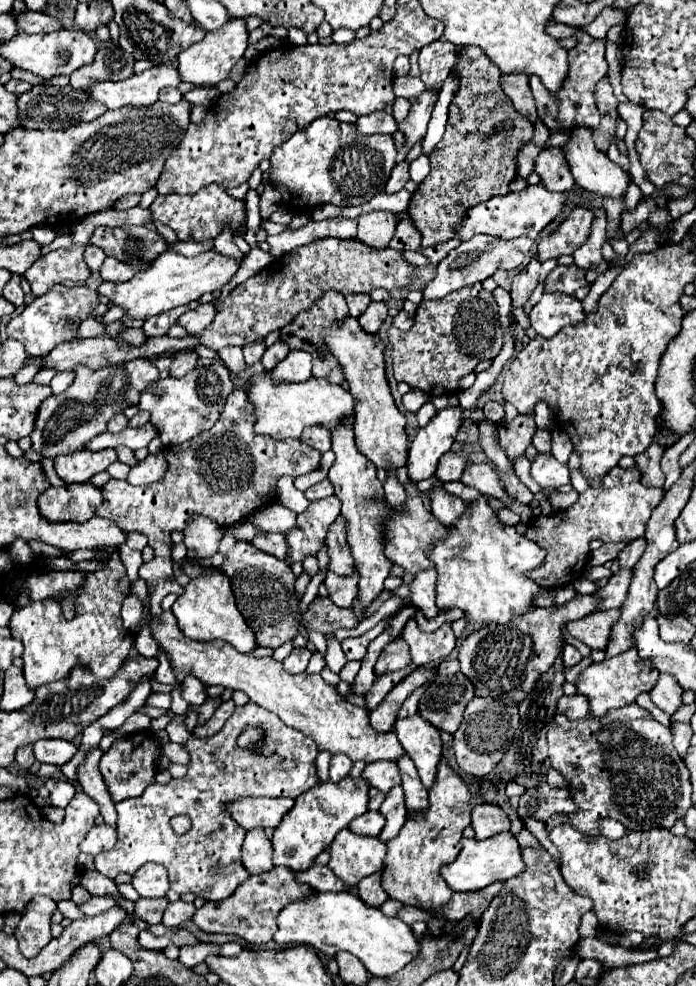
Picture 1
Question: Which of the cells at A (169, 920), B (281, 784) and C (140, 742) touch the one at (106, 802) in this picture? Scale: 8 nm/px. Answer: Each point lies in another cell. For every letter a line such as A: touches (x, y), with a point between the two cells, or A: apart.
A: apart
B: touches (116, 814)
C: touches (103, 780)

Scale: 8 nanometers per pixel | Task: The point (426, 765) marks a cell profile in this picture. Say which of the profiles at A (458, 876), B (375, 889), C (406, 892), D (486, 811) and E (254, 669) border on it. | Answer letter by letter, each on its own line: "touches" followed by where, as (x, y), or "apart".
A: apart
B: apart
C: touches (436, 774)
D: apart
E: touches (399, 740)

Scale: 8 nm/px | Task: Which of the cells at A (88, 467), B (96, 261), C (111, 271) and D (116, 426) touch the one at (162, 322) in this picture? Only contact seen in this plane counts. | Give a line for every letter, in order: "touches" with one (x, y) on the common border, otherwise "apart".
A: apart
B: apart
C: apart
D: apart

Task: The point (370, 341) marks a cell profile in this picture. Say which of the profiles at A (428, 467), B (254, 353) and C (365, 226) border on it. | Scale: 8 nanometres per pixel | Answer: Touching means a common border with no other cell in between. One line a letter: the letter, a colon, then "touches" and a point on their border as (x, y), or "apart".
A: touches (407, 452)
B: apart
C: apart

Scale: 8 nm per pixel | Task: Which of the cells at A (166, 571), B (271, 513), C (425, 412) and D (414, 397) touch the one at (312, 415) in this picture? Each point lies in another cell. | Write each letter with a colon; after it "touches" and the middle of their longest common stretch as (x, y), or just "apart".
A: touches (255, 423)
B: apart
C: apart
D: apart

